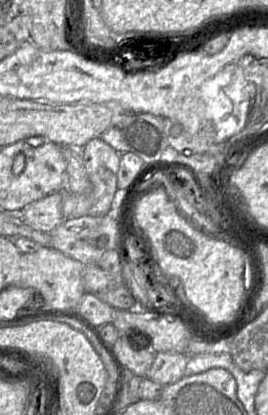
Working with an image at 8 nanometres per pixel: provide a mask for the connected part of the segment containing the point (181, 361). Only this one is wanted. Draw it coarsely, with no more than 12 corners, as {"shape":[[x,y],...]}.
{"shape":[[156,353],[147,377],[163,386],[184,376],[186,353]]}

